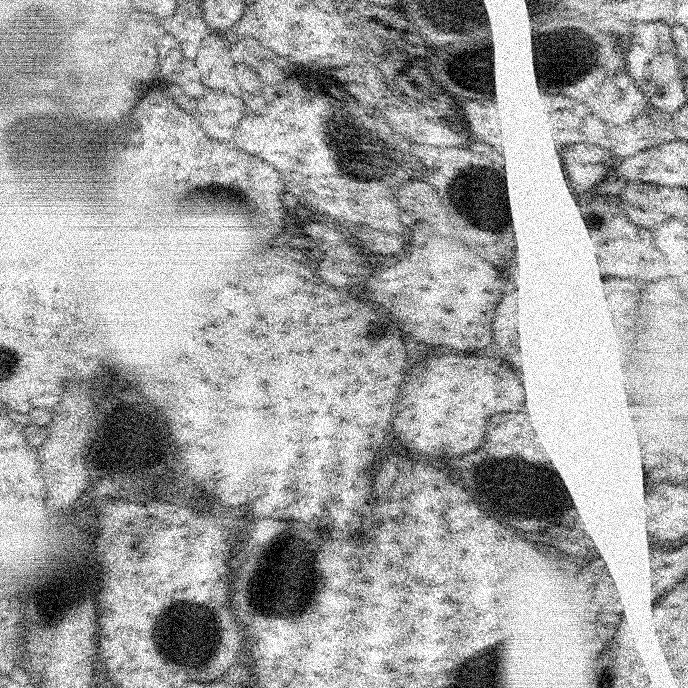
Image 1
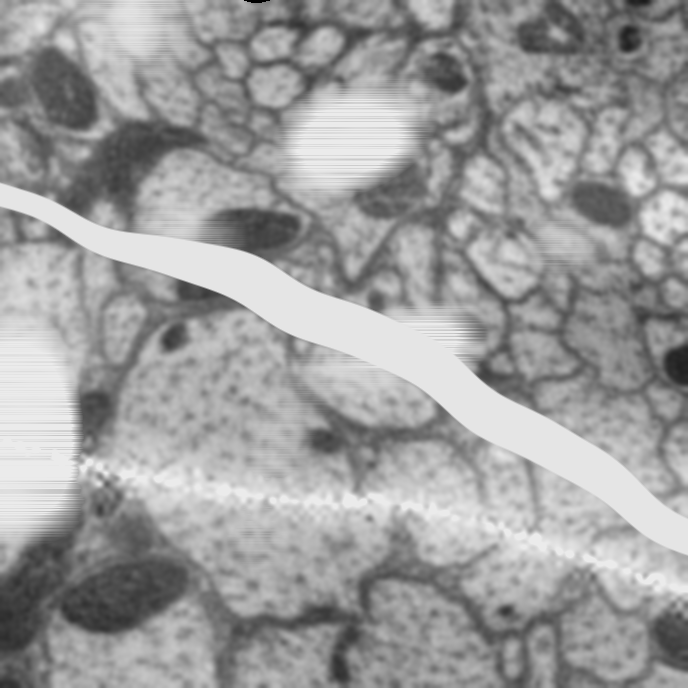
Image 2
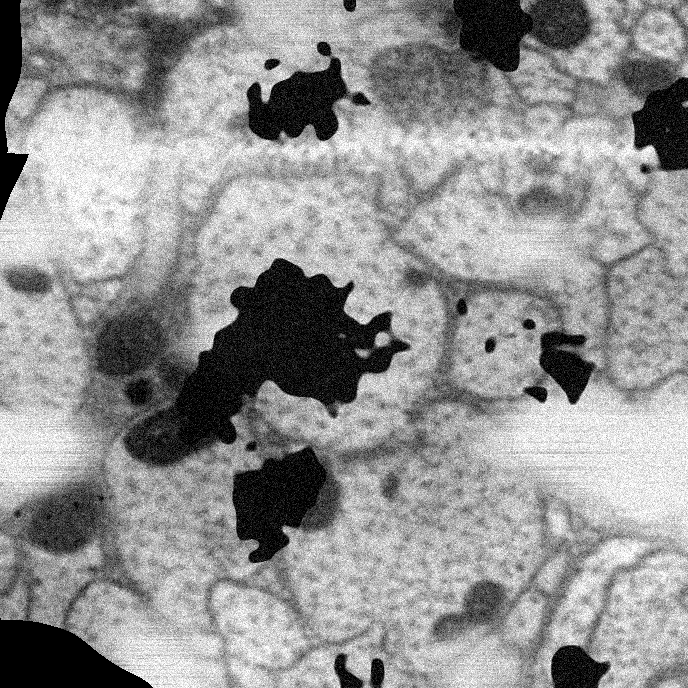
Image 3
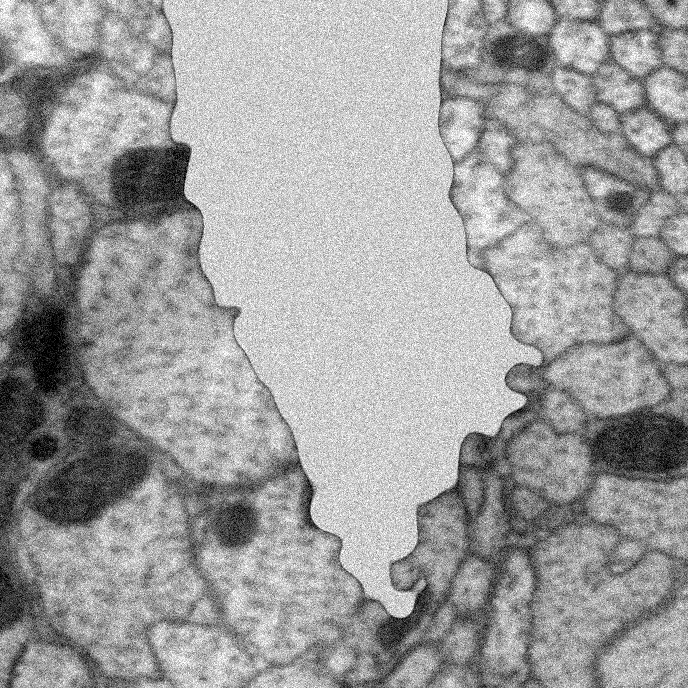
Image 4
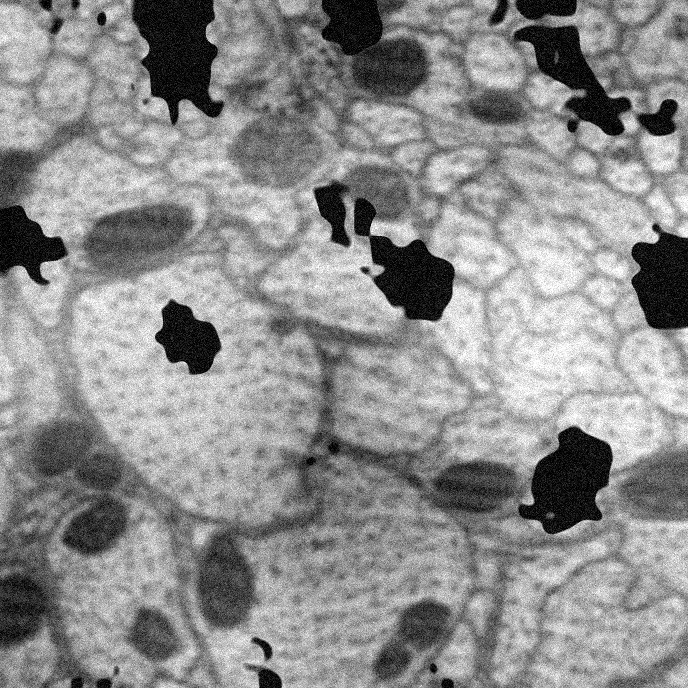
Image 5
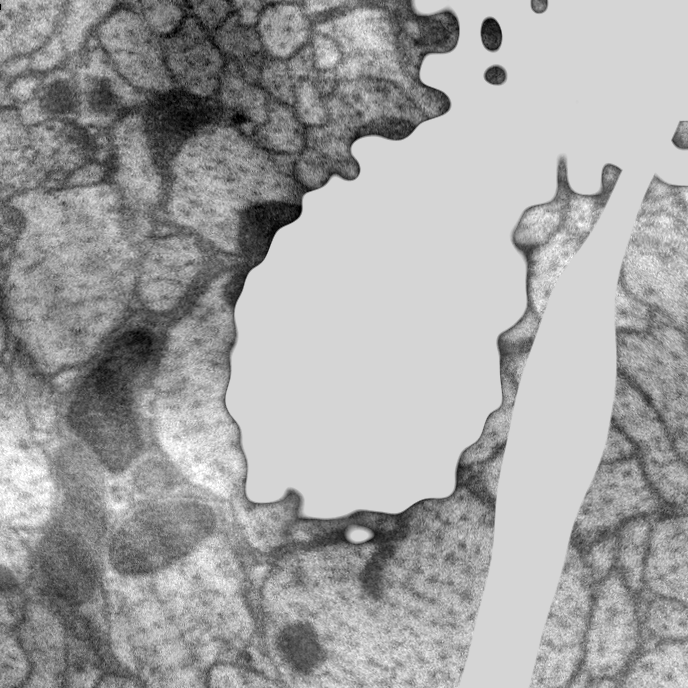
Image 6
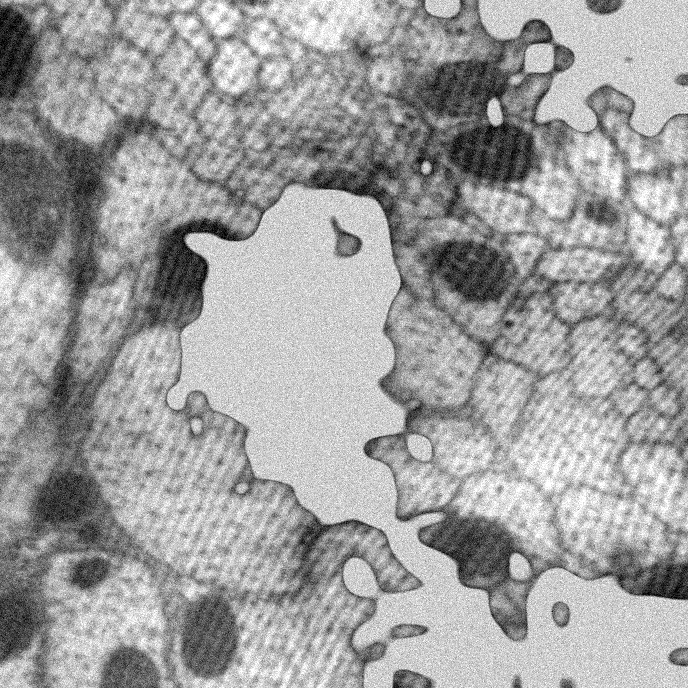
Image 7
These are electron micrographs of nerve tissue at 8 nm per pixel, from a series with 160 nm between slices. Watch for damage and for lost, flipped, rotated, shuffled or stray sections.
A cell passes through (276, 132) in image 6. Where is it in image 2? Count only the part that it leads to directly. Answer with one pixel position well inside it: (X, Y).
(268, 160)

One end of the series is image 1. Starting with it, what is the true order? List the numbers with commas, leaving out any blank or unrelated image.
1, 7, 5, 3, 4, 2, 6

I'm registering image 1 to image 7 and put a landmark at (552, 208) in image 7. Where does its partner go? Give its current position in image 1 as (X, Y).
(601, 114)

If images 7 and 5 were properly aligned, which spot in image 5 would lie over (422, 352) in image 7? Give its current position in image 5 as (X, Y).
(357, 280)

